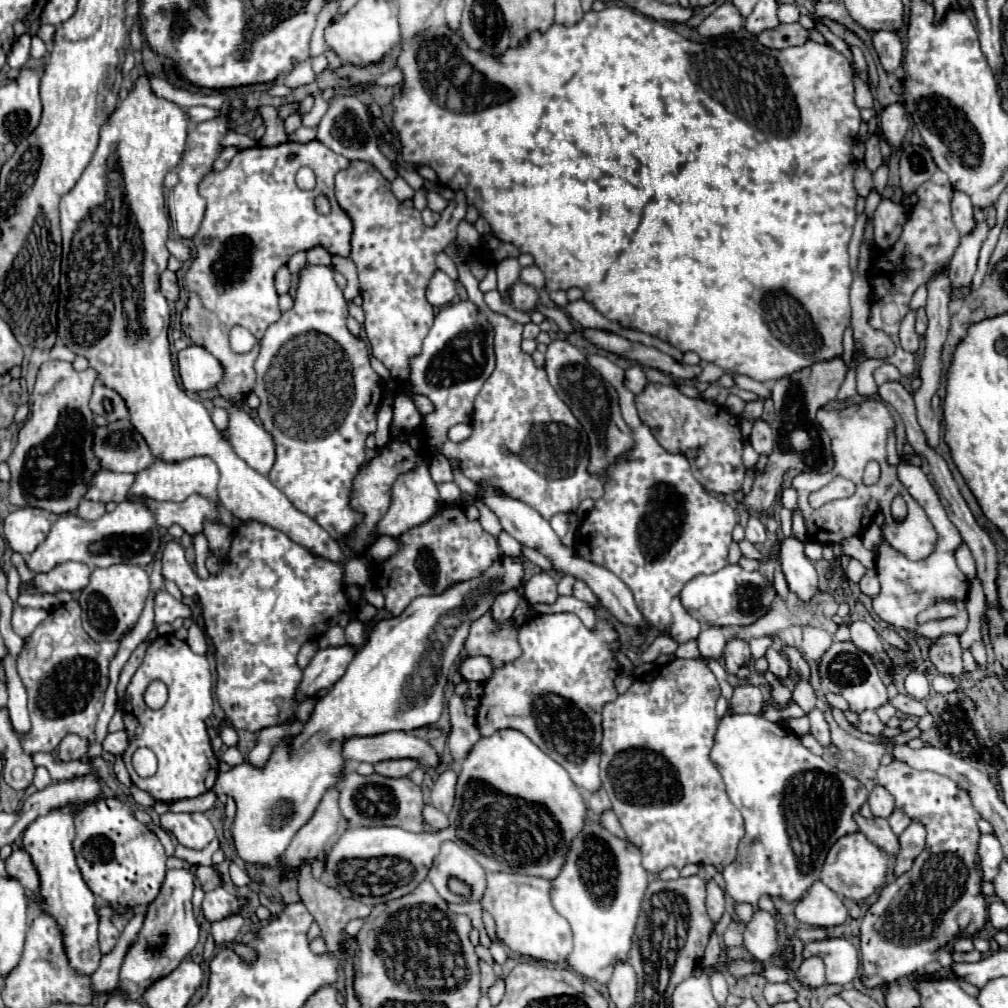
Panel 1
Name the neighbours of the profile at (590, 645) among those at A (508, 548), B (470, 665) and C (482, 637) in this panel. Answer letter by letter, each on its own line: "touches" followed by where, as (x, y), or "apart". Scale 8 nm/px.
A: apart
B: touches (491, 677)
C: touches (518, 656)

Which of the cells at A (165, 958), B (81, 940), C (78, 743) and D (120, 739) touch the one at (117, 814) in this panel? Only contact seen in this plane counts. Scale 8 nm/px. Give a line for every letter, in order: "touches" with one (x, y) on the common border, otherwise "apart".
A: touches (159, 889)
B: touches (76, 860)
C: apart
D: apart

